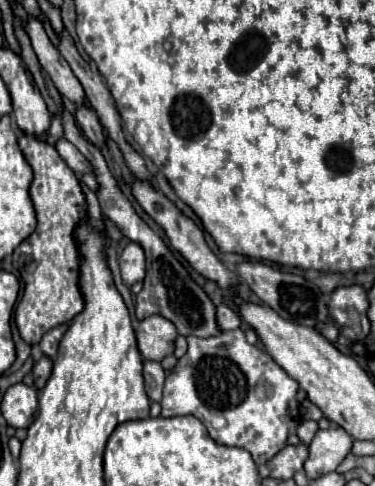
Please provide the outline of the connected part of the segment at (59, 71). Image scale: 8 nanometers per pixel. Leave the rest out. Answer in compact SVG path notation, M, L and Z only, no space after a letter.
M30 18L26 22L26 32L28 32L30 40L32 40L32 48L34 48L36 56L38 56L38 60L40 60L40 66L46 70L46 74L54 82L56 90L64 98L68 98L70 102L82 106L86 102L84 88L80 86L78 78L74 76L70 64L62 58L62 54L50 42L44 26L36 18Z

